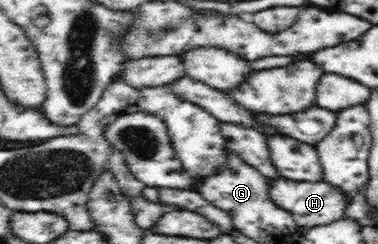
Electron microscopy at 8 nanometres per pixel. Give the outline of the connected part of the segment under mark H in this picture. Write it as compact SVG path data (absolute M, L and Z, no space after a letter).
M280 177L276 180L269 179L269 195L276 207L282 208L292 217L298 226L318 226L330 224L338 219L346 219L348 198L342 191L323 181L300 183Z

